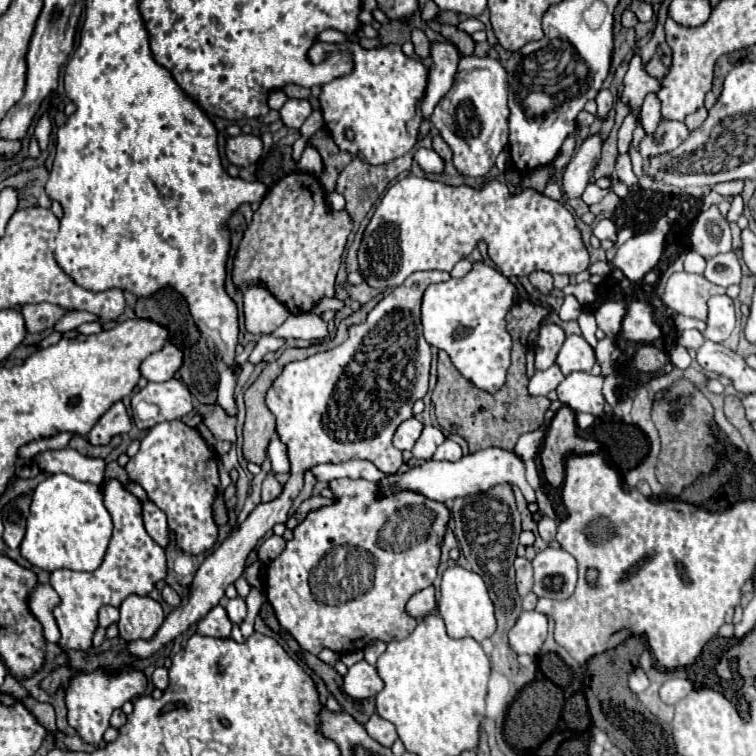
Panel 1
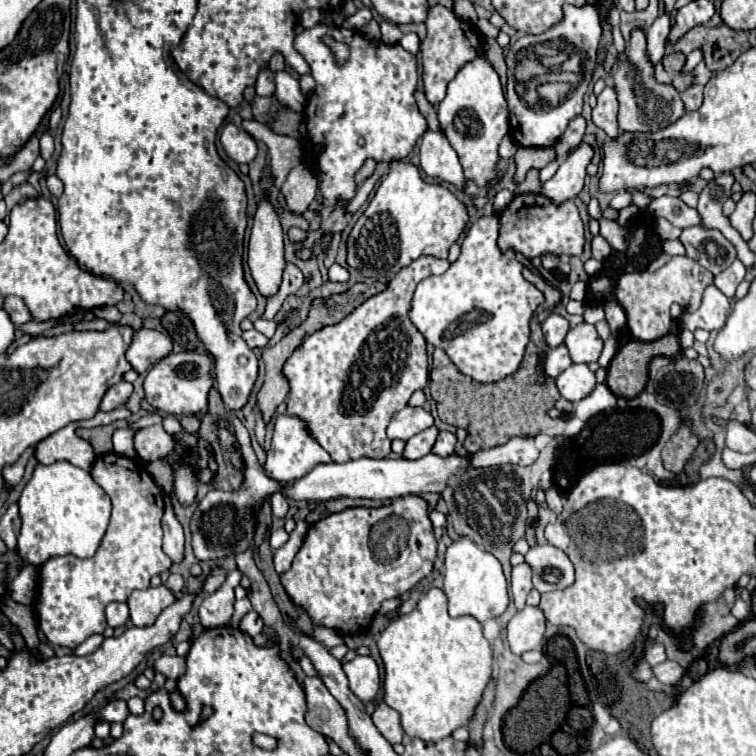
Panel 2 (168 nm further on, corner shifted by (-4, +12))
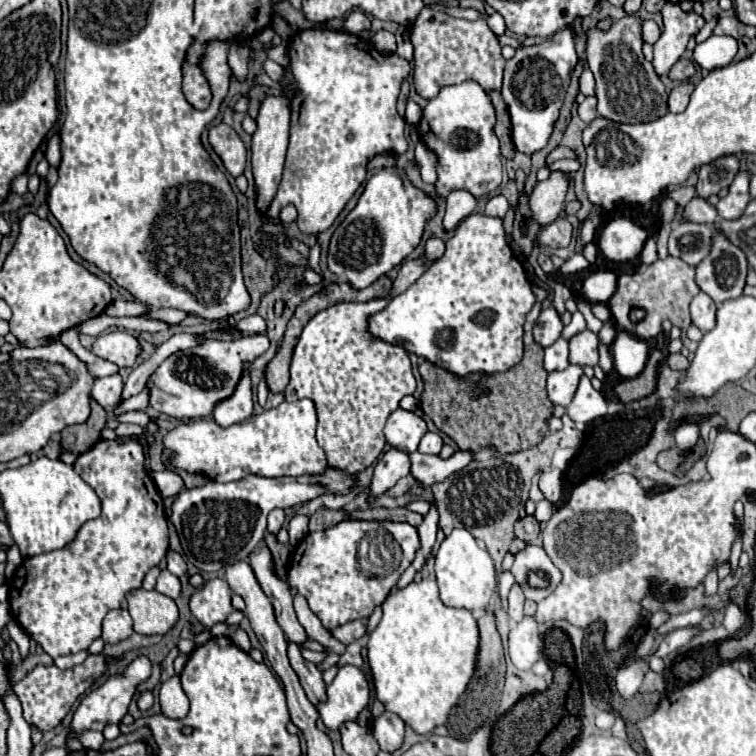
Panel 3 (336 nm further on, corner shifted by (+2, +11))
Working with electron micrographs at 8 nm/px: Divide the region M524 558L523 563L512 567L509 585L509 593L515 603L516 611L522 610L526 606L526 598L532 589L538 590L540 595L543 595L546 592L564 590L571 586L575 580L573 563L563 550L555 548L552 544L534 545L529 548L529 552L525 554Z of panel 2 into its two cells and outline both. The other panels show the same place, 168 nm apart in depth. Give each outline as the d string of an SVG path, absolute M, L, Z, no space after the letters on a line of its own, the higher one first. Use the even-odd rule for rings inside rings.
M552 544L534 545L525 554L525 563L532 570L532 585L540 595L564 590L575 580L575 569L567 554Z
M525 562L512 567L511 583L509 593L515 603L516 611L522 610L526 606L526 598L532 591L532 570Z

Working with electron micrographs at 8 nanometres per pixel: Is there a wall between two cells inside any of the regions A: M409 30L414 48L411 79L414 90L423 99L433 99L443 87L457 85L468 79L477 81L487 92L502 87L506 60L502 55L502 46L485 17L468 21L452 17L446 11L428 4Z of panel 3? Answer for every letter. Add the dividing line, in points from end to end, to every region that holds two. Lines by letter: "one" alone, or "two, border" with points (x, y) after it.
A: one

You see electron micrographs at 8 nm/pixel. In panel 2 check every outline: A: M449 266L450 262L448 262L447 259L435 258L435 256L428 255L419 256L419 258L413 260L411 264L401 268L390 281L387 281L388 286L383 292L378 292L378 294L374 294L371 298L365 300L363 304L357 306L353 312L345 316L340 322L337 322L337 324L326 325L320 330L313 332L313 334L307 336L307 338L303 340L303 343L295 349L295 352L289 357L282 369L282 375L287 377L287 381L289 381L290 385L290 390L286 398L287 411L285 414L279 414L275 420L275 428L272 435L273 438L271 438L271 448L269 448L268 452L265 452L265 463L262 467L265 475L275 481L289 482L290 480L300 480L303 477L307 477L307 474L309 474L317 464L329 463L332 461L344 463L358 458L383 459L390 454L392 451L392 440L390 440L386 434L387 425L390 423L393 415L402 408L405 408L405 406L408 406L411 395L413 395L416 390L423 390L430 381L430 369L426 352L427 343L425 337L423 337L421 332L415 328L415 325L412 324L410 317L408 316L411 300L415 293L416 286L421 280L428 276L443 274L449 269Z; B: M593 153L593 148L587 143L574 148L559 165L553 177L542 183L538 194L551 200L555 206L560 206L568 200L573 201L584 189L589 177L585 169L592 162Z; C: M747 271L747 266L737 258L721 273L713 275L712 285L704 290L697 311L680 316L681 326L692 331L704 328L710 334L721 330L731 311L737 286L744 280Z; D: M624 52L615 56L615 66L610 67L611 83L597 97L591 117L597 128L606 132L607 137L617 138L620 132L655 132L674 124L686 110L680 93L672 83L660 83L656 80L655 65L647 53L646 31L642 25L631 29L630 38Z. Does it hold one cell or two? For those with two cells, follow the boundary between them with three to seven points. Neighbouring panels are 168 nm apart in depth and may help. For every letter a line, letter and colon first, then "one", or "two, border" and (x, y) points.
A: two, border (285, 413), (297, 415), (306, 424), (307, 430), (312, 437), (332, 460)
B: one
C: two, border (712, 285), (722, 293), (732, 302)
D: two, border (611, 83), (618, 102), (616, 120), (622, 130)

